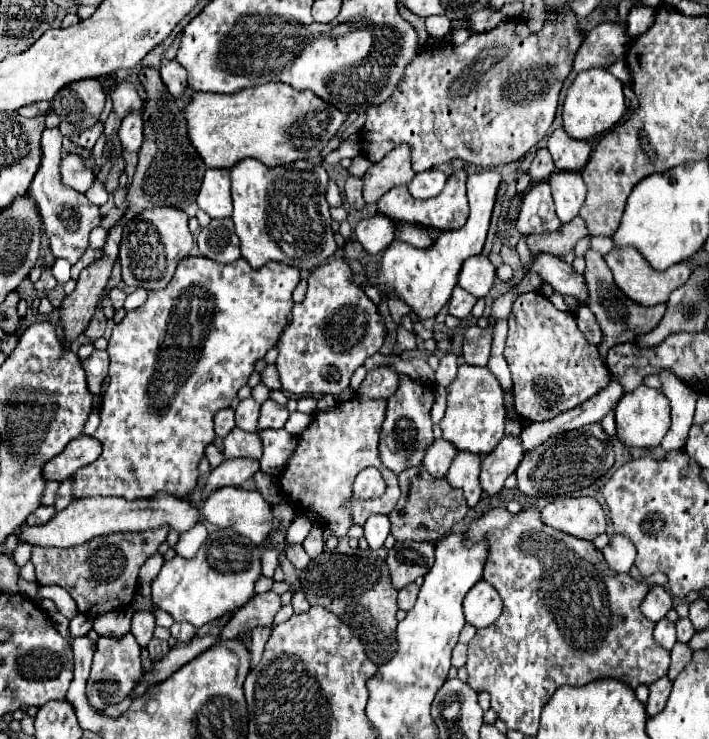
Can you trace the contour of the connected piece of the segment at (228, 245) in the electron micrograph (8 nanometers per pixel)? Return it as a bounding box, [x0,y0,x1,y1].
[196,218,240,264]

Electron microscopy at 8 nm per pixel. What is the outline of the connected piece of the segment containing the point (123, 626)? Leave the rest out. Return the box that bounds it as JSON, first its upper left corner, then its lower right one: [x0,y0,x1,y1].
[94,610,130,638]

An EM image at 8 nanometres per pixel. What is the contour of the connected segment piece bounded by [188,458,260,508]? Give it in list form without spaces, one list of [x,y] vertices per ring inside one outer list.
[[[236,458],[236,460],[224,460],[218,468],[214,468],[204,484],[202,490],[196,490],[188,496],[188,502],[194,508],[202,506],[202,500],[208,498],[208,494],[212,494],[218,488],[224,486],[240,486],[244,480],[252,478],[256,472],[260,470],[260,464],[250,460],[250,458]]]

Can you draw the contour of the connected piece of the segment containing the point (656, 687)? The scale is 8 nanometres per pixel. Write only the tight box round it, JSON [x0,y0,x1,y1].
[646,676,672,716]

